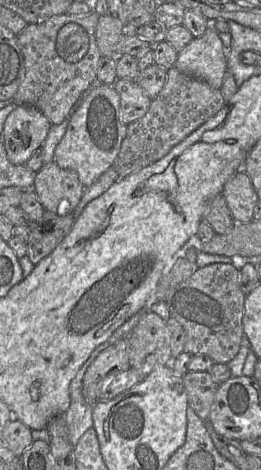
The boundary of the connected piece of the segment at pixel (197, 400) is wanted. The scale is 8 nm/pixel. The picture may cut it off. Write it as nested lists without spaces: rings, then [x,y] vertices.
[[[189,371],[182,379],[189,405],[202,420],[207,420],[219,385],[208,371]]]

